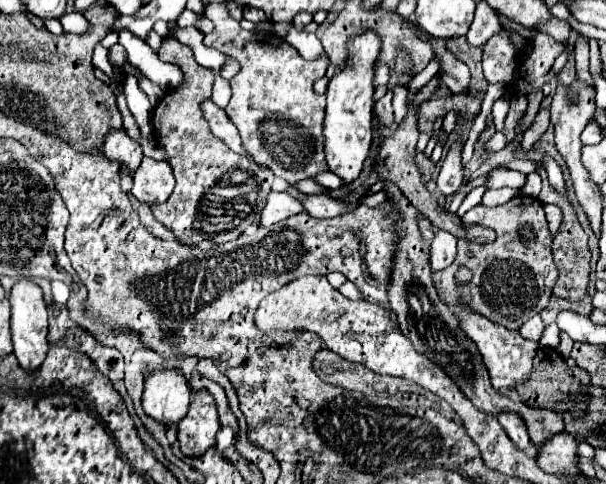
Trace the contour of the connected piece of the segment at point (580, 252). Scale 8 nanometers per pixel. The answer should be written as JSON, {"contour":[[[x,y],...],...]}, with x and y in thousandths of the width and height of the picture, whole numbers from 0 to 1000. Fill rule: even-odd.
{"contour":[[[888,343],[888,360],[894,364],[894,397],[891,397],[891,417],[911,417],[917,426],[927,430],[931,438],[931,455],[927,455],[927,467],[921,475],[921,483],[914,488],[914,545],[917,554],[924,558],[921,566],[921,583],[914,591],[914,612],[921,616],[937,616],[944,624],[957,624],[967,607],[970,607],[970,587],[974,587],[974,512],[970,512],[970,483],[960,475],[957,459],[950,455],[950,442],[947,442],[947,430],[944,421],[927,409],[904,376],[901,368],[901,351],[898,343]]]}

